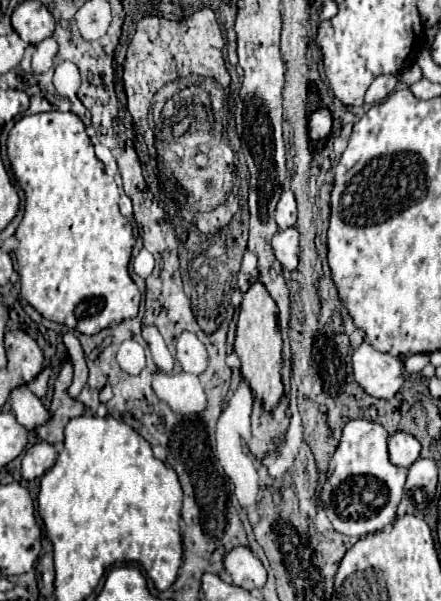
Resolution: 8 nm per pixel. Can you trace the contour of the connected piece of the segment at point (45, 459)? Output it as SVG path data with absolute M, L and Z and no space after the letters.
M38 441L34 443L24 459L22 459L22 477L26 481L32 481L36 477L42 477L56 461L56 451L50 443L44 443L44 441Z

